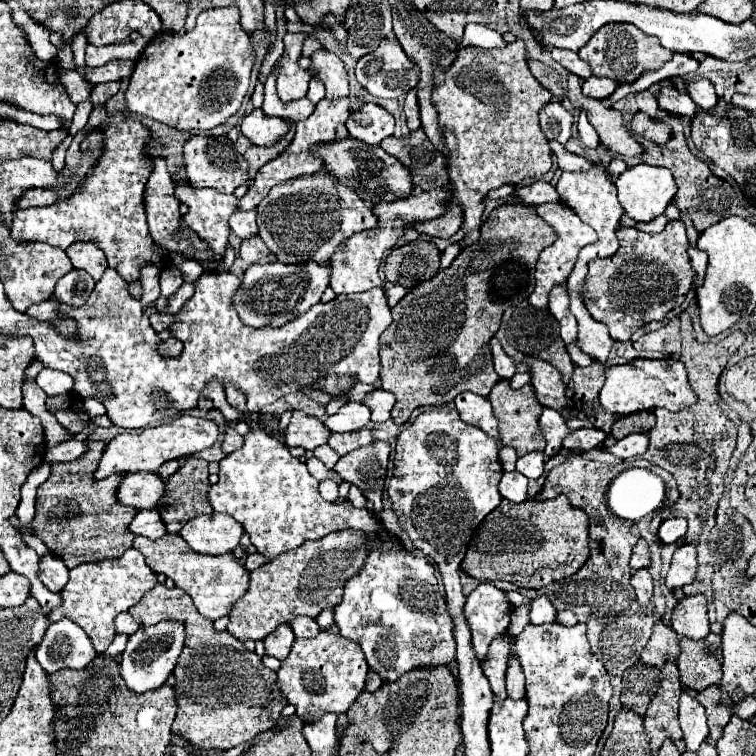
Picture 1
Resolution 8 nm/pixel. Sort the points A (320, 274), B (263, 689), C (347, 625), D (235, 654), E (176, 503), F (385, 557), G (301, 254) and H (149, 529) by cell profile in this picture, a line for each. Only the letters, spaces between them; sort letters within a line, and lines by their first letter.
A
B D
C F
E
G
H

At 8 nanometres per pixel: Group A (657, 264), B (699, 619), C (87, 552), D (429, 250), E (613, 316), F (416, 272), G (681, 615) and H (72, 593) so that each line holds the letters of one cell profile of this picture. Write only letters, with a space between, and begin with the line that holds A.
A E
B G
C
D F
H

